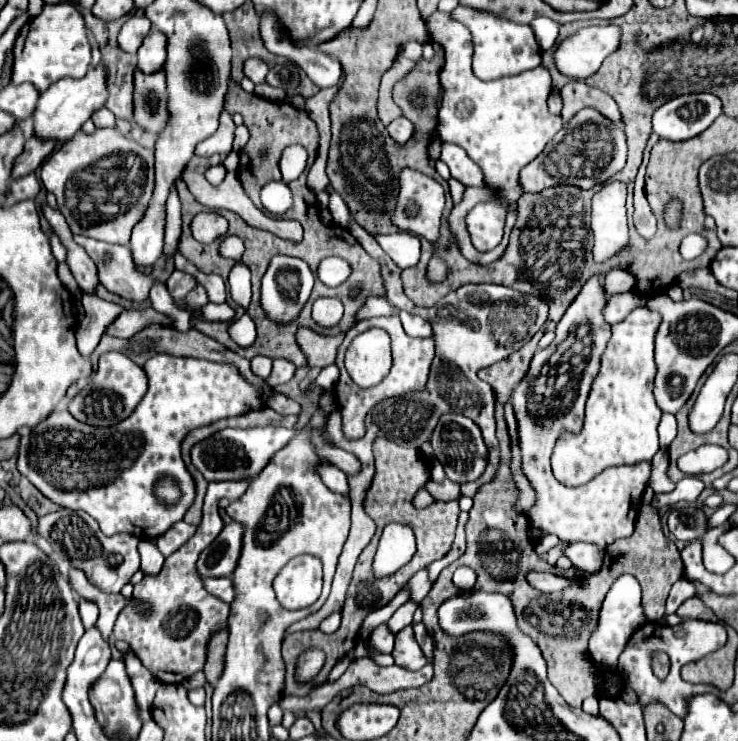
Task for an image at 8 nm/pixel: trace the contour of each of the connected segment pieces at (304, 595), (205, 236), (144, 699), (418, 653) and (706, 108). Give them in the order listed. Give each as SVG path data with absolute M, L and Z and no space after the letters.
M313 555L291 559L275 577L273 589L285 609L303 609L313 605L321 595L321 563Z
M215 211L199 213L191 223L191 231L193 231L193 237L197 241L213 243L215 239L219 239L219 237L223 237L227 233L227 219L223 219Z
M133 653L125 655L125 665L131 675L135 693L137 693L139 715L143 715L143 721L147 721L147 719L151 719L151 703L153 703L155 691L159 689L161 683L155 679L155 675L151 675L151 671L147 671L143 667L143 663Z
M405 627L403 631L397 633L393 657L395 657L395 665L399 665L403 669L409 669L409 671L417 671L427 663L423 651L419 649L419 645L417 645L417 641L413 637L411 627Z
M713 93L679 95L653 115L653 131L669 141L687 141L701 135L721 115L721 99Z

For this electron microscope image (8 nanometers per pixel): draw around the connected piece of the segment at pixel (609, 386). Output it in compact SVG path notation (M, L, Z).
M649 307L635 309L623 323L613 325L613 337L601 359L601 371L587 399L585 423L579 433L563 433L553 449L551 463L555 477L577 487L589 483L599 471L613 465L631 465L643 459L653 459L659 451L657 425L661 409L653 397L655 365L655 335L661 325L661 315Z

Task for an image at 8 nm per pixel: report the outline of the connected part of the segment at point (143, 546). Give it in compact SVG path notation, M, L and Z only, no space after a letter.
M141 541L139 543L139 555L141 555L141 569L145 571L145 575L155 575L157 571L161 571L165 557L155 544L149 541Z

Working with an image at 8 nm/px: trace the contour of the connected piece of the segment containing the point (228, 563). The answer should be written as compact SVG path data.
M231 521L219 533L215 543L211 543L211 547L207 547L199 557L199 573L203 573L205 577L231 577L239 561L241 545L243 525L239 521Z

